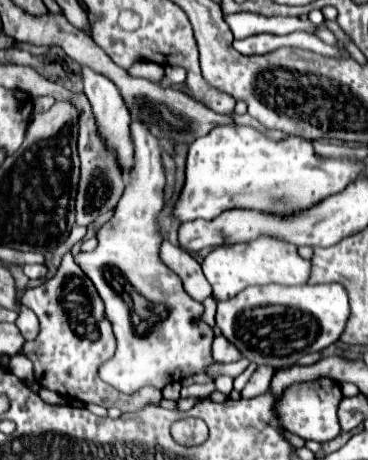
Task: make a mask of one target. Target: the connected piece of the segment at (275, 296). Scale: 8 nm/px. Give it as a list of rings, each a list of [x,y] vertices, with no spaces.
[[[340,283],[298,287],[266,285],[246,287],[236,297],[222,301],[218,305],[216,325],[250,363],[282,369],[298,363],[308,353],[336,343],[346,327],[348,315],[348,293]]]

